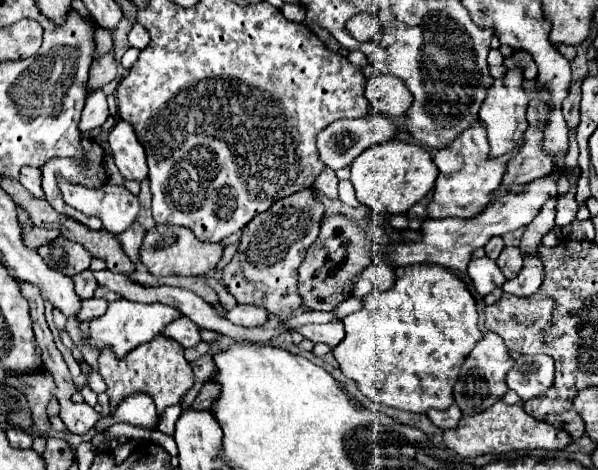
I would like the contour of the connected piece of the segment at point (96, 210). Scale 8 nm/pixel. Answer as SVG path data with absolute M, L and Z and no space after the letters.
M64 182L60 186L64 202L82 210L84 214L98 216L108 232L120 234L136 220L140 212L138 198L126 186L106 184L100 190L90 190Z

